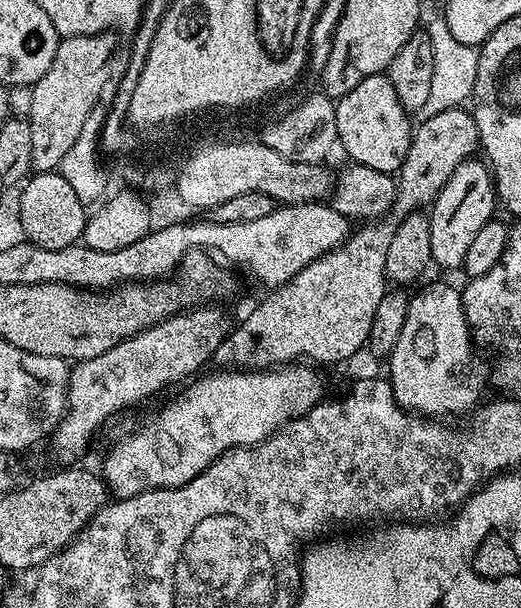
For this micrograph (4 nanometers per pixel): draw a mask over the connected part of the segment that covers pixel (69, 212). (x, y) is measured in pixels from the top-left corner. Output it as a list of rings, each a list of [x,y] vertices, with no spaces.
[[[61,172],[34,173],[21,186],[20,192],[22,194],[18,197],[18,221],[22,224],[23,231],[26,232],[23,233],[25,240],[29,241],[30,244],[49,249],[59,249],[75,244],[83,236],[88,218],[87,206],[78,198],[76,191],[72,191],[68,179],[64,179]]]

